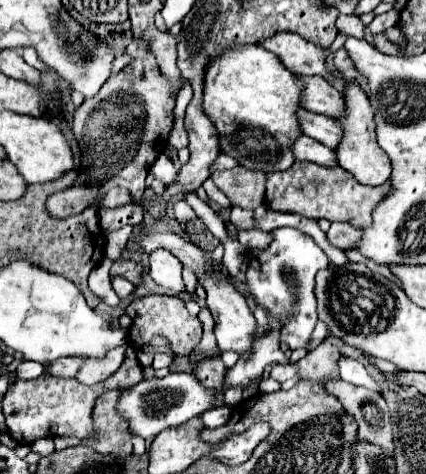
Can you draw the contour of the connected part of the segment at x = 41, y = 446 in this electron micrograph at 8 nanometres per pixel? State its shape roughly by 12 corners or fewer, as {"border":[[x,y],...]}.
{"border":[[39,438],[30,444],[31,451],[49,456],[53,448],[53,440]]}

